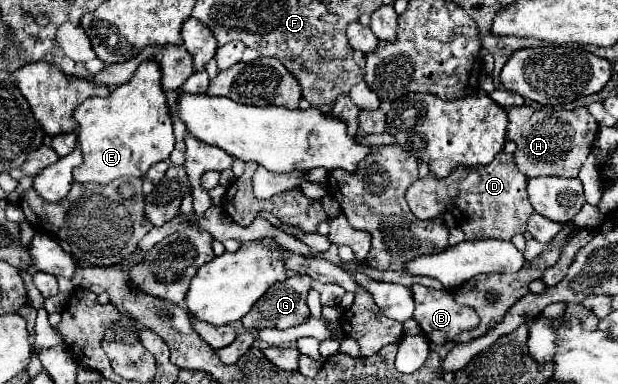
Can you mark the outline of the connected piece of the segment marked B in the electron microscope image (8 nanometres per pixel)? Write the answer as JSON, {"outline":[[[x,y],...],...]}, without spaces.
{"outline":[[[413,284],[411,290],[417,304],[413,318],[419,322],[423,334],[429,336],[429,342],[451,342],[461,330],[469,330],[479,324],[475,310],[457,304],[451,292],[437,292],[421,284]]]}

